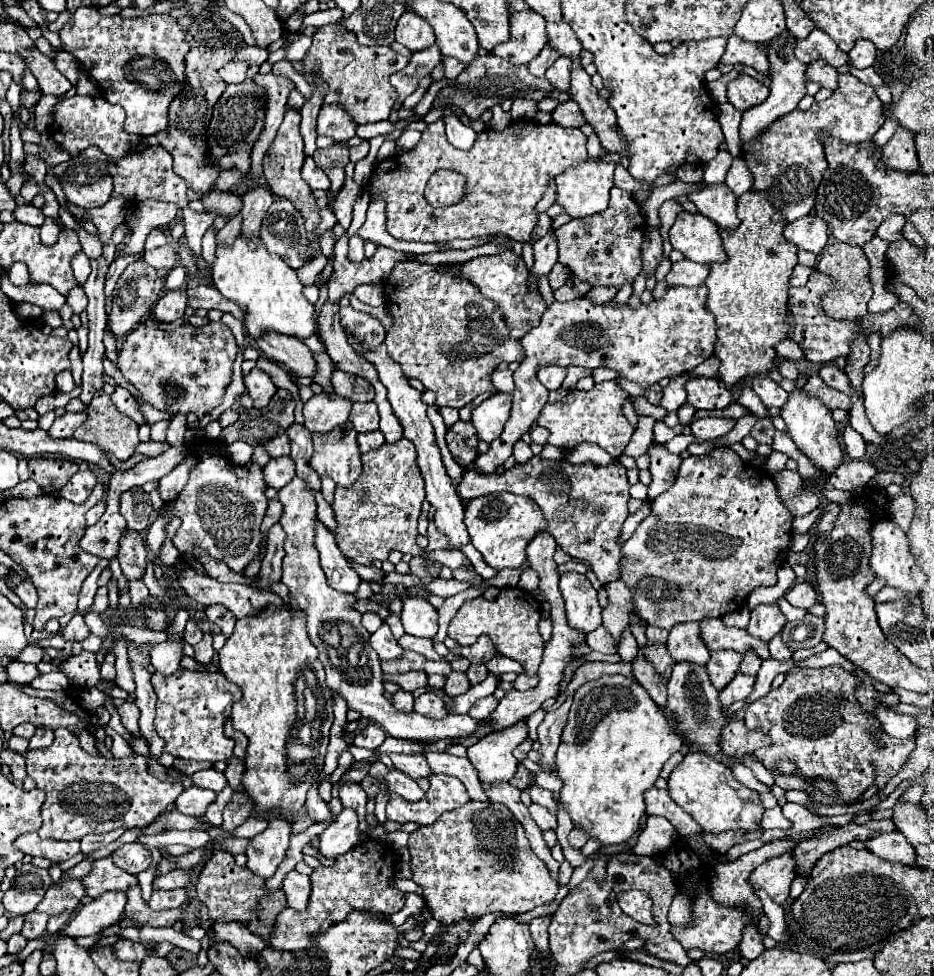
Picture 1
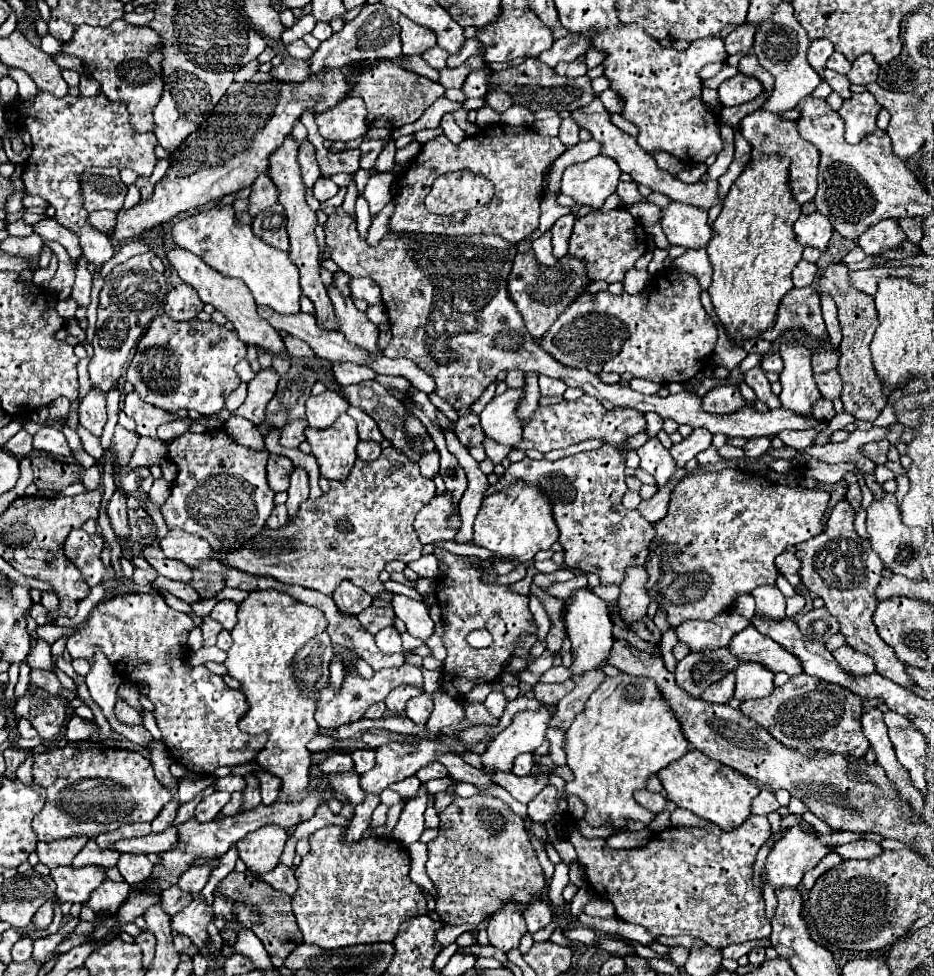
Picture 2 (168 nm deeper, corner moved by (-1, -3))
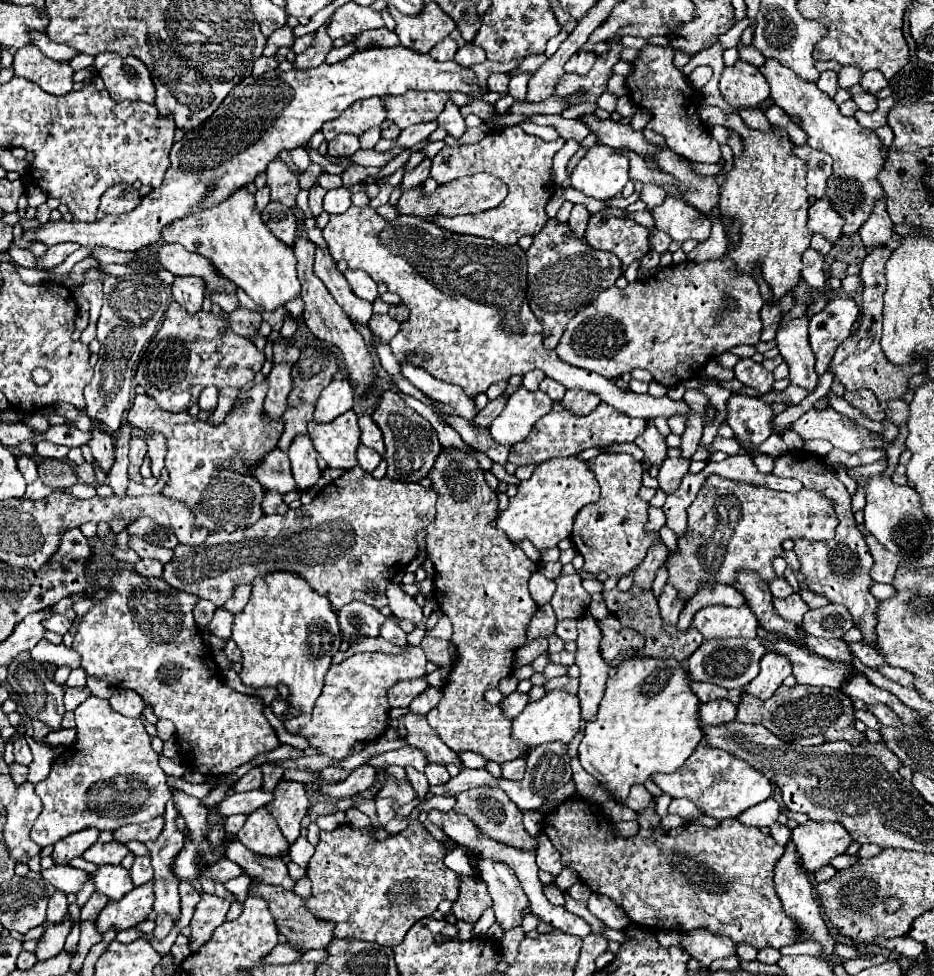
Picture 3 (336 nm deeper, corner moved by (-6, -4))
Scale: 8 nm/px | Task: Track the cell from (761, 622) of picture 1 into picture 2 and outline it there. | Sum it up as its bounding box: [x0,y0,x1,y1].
[753,586,785,618]

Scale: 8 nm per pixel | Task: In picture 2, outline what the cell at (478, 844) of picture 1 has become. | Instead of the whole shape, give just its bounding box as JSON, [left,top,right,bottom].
[427,796,545,926]

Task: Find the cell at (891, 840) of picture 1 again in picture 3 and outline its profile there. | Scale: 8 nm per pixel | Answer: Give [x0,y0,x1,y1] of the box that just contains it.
[832,853,860,869]

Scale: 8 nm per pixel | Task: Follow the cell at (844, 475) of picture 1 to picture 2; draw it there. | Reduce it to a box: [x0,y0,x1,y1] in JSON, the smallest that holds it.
[647,470,829,628]

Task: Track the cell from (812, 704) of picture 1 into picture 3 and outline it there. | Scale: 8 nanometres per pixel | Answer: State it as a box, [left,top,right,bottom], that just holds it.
[736,685,868,745]

